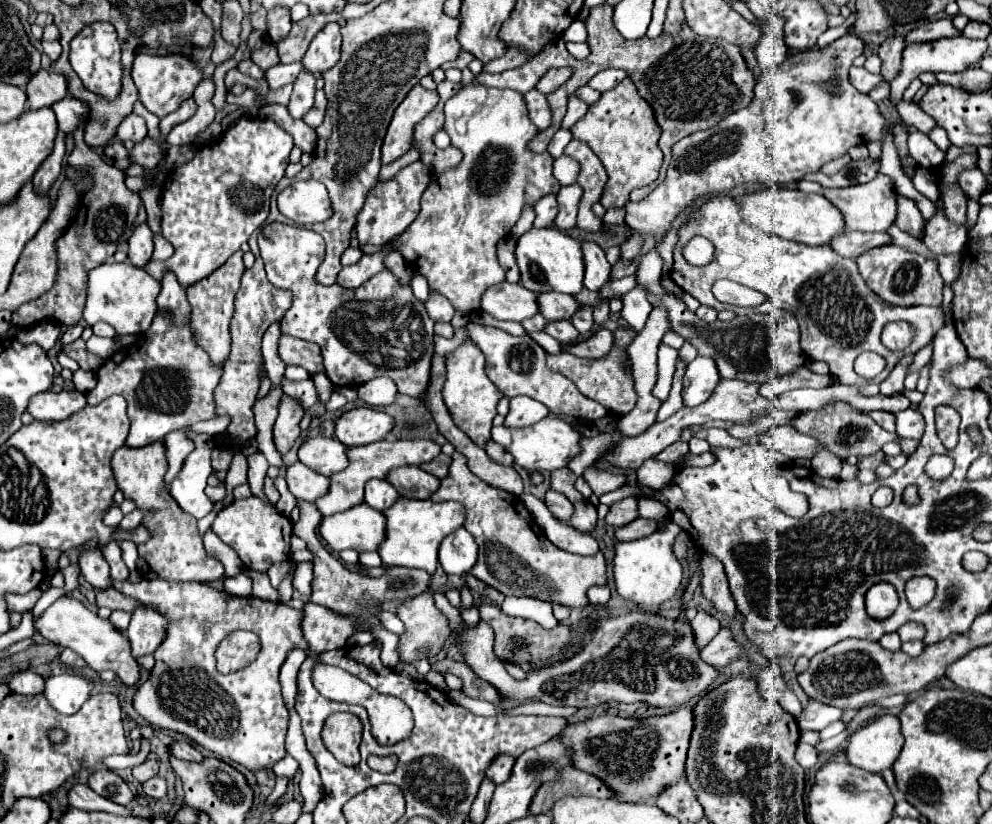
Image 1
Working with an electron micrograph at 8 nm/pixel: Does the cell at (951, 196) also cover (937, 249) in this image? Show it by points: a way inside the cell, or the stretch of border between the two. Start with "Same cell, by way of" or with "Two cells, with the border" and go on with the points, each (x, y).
Two cells, with the border (940, 199), (943, 205), (944, 215), (948, 218), (948, 221), (952, 223), (959, 223), (960, 225), (963, 225), (966, 228)

